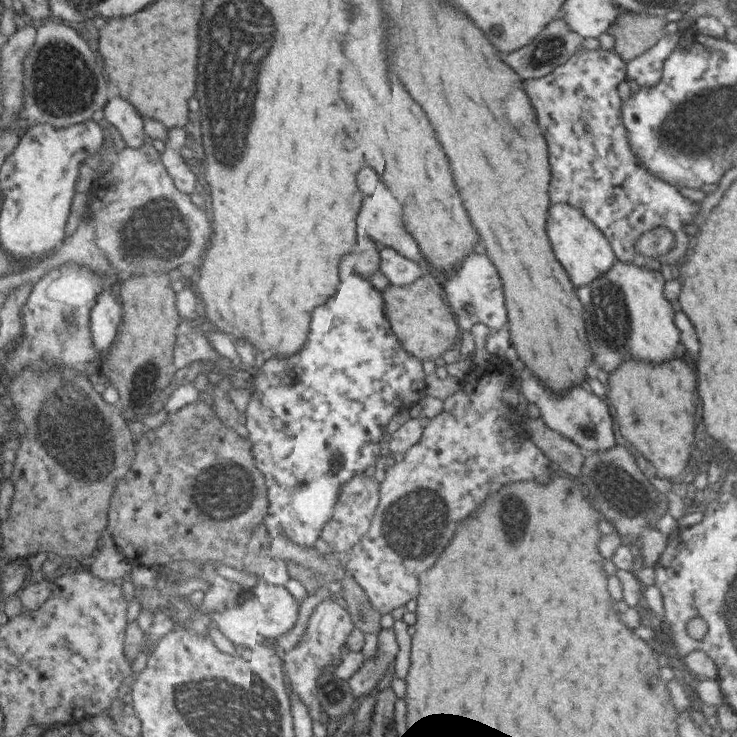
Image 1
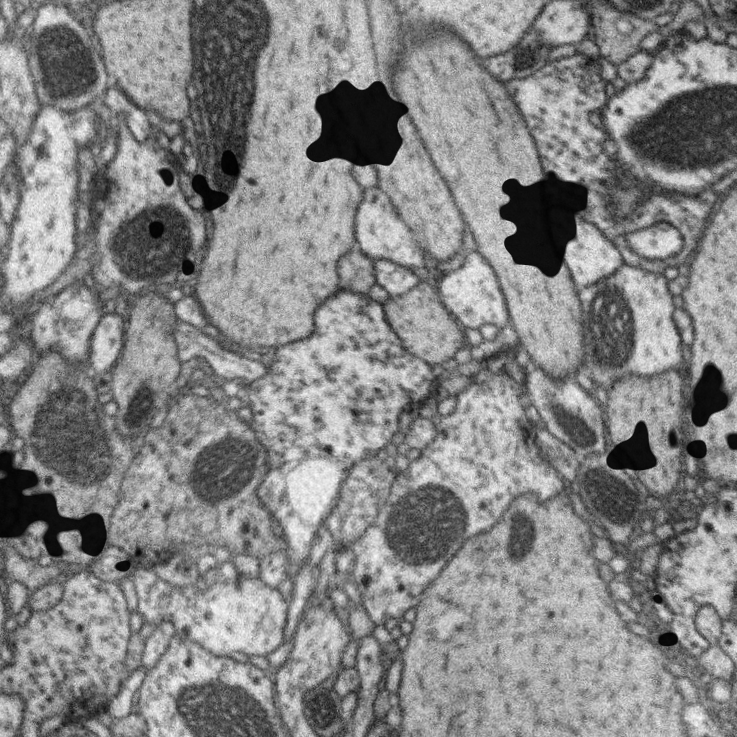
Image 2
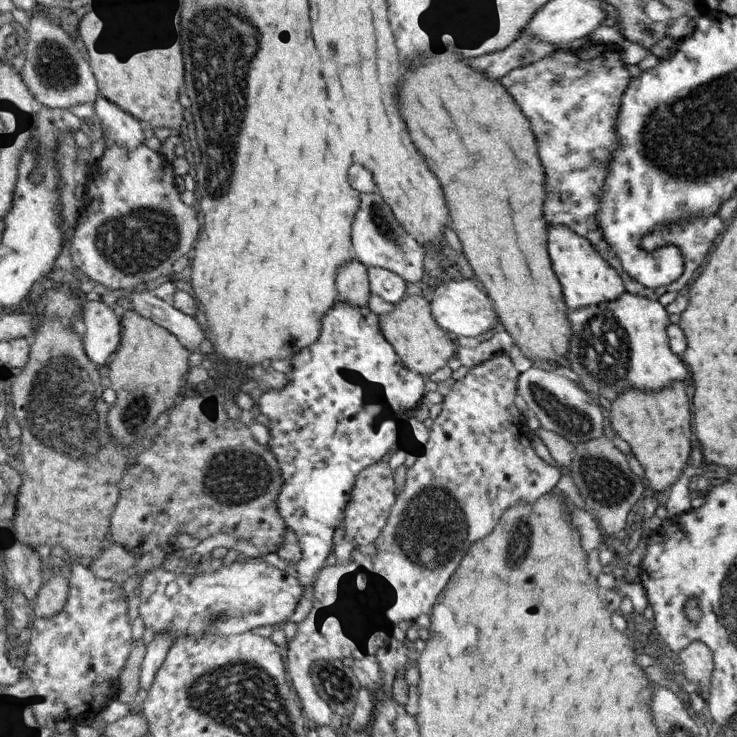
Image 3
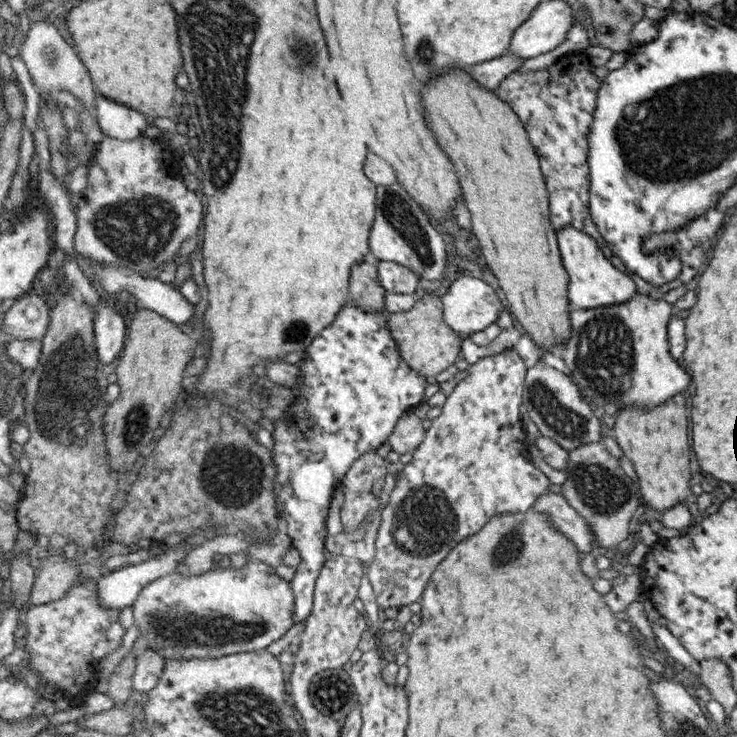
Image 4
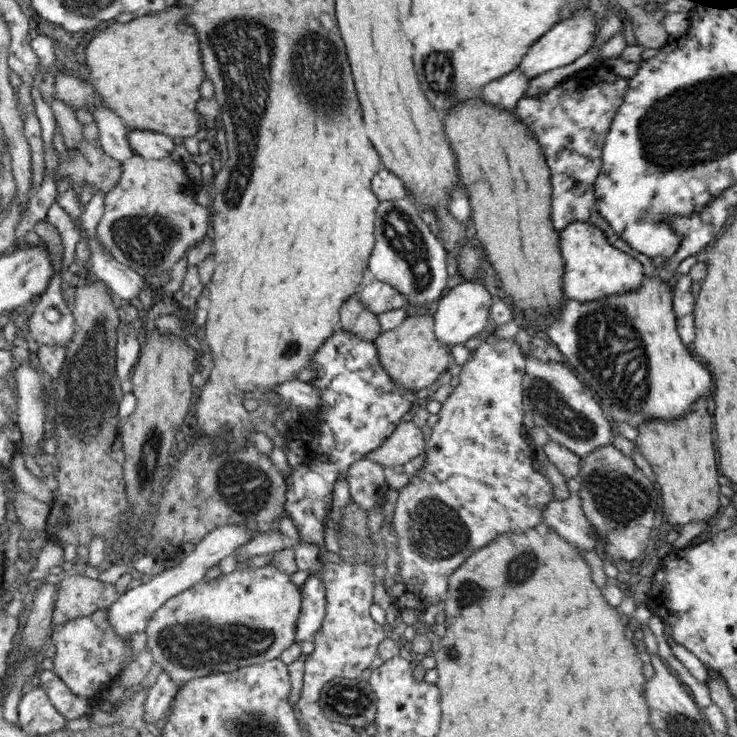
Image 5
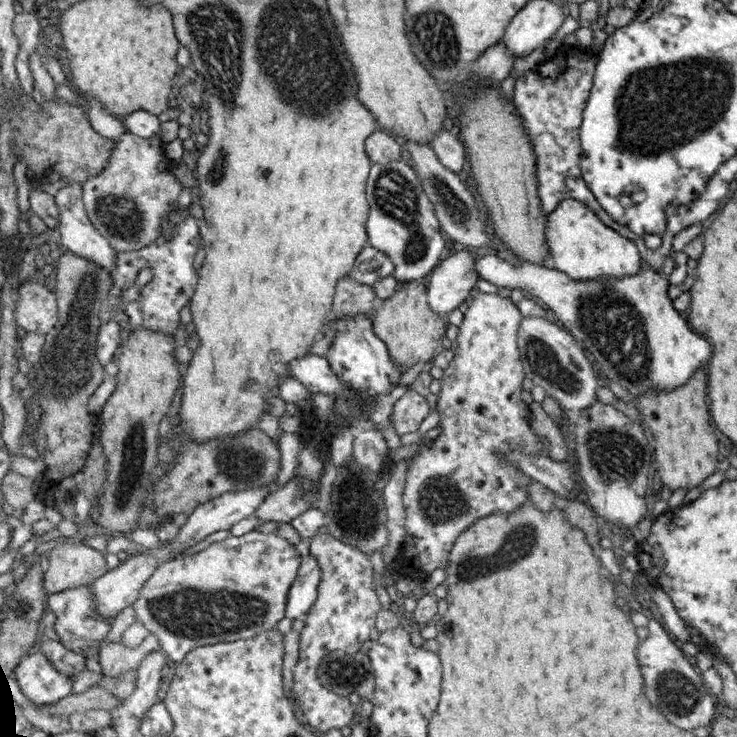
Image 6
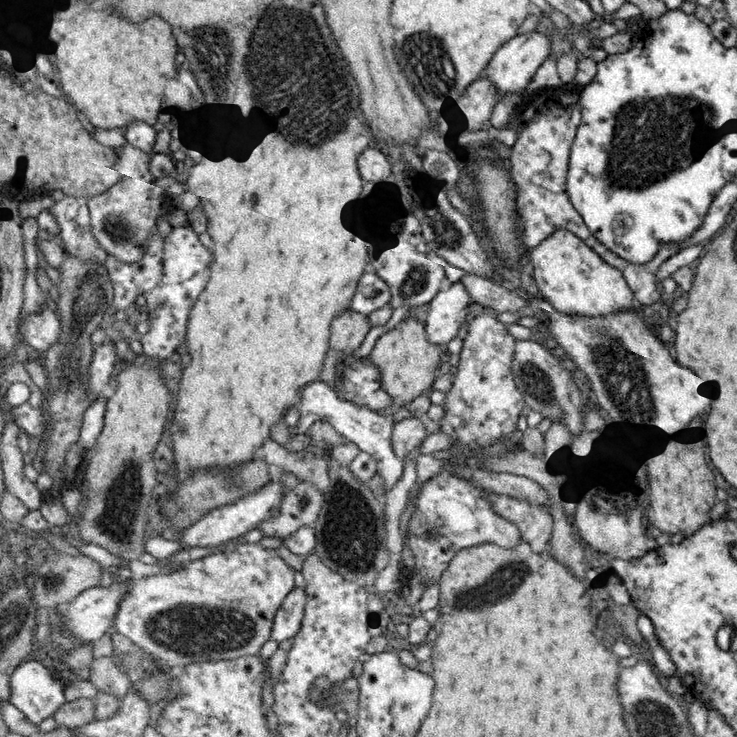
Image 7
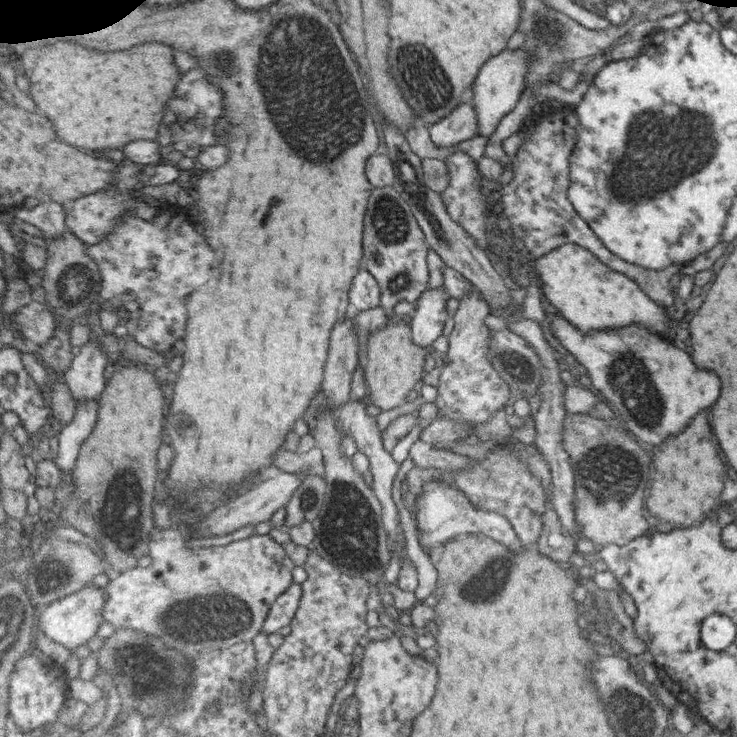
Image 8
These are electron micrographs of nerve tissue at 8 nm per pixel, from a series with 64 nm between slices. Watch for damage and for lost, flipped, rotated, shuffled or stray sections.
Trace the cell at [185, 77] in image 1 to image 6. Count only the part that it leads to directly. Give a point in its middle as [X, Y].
[117, 50]

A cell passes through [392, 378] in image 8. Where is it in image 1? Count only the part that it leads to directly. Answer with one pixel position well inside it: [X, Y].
[420, 314]

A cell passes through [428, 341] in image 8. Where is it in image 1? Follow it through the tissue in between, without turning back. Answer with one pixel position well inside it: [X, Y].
[476, 293]

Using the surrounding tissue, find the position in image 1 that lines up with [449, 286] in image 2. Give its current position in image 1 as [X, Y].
[448, 284]

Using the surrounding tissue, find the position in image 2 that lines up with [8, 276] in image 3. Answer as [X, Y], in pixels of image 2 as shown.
[15, 286]

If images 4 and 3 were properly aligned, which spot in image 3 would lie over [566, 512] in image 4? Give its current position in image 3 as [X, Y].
[569, 506]

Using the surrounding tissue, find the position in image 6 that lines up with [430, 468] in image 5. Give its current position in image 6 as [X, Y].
[435, 437]

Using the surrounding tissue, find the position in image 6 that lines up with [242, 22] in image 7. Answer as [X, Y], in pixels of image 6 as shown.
[246, 7]

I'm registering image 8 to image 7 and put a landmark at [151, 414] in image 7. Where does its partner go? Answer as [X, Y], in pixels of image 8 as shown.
[151, 407]

